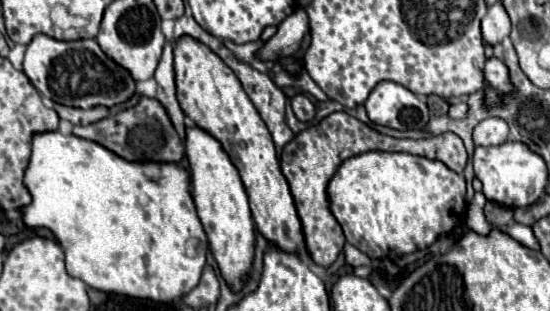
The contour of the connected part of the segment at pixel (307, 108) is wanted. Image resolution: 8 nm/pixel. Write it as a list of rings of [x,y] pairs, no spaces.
[[[297,93],[291,99],[291,107],[293,107],[299,121],[311,121],[315,117],[315,105],[305,93]]]

